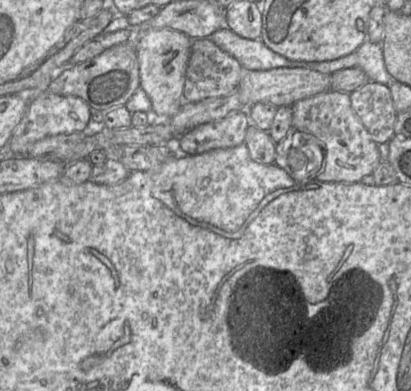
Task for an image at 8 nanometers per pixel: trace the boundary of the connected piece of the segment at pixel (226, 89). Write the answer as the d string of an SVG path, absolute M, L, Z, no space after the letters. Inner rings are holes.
M209 38L193 40L186 68L183 102L197 103L208 98L224 97L237 91L243 71L234 57L221 50Z

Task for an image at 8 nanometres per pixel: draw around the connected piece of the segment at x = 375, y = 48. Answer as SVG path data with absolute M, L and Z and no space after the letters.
M370 40L365 42L356 50L358 65L369 77L371 82L390 85L392 76L385 67L383 50L380 43Z

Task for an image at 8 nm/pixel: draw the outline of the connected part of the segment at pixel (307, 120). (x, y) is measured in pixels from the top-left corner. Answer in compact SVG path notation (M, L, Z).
M328 90L295 102L292 107L292 127L314 135L323 143L325 160L323 169L316 176L320 182L358 183L364 176L372 175L380 163L378 144L372 140L367 129L351 106L350 93Z

